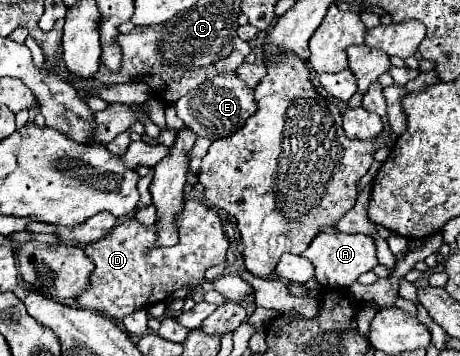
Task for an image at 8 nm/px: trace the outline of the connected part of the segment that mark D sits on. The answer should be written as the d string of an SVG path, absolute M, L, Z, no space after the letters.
M187 200L177 220L179 244L173 248L153 248L145 252L157 238L153 232L155 226L143 226L135 218L121 222L109 236L85 246L85 254L95 264L95 272L91 276L91 288L77 298L79 306L93 306L93 310L113 320L123 320L139 308L163 302L179 288L189 288L193 294L201 286L205 270L225 260L229 240L217 212L197 200Z

